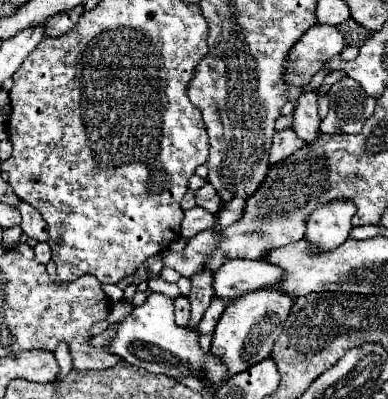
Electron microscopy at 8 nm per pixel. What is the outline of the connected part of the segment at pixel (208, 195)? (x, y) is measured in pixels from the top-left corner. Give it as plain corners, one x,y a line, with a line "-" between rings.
206,182
200,190
196,190
194,196
196,196
196,206
200,206
200,208
204,208
206,212
212,212
212,214
218,212
220,200
218,200
218,194
214,192
214,188
212,188
210,182

